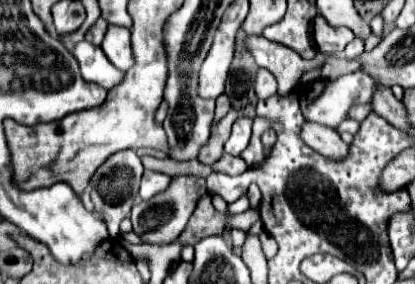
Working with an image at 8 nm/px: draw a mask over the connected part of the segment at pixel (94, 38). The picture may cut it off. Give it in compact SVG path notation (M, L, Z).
M98 17L98 21L88 29L88 33L86 33L86 41L94 43L94 45L100 45L102 39L104 39L106 29L108 29L108 21L106 21L104 17Z

